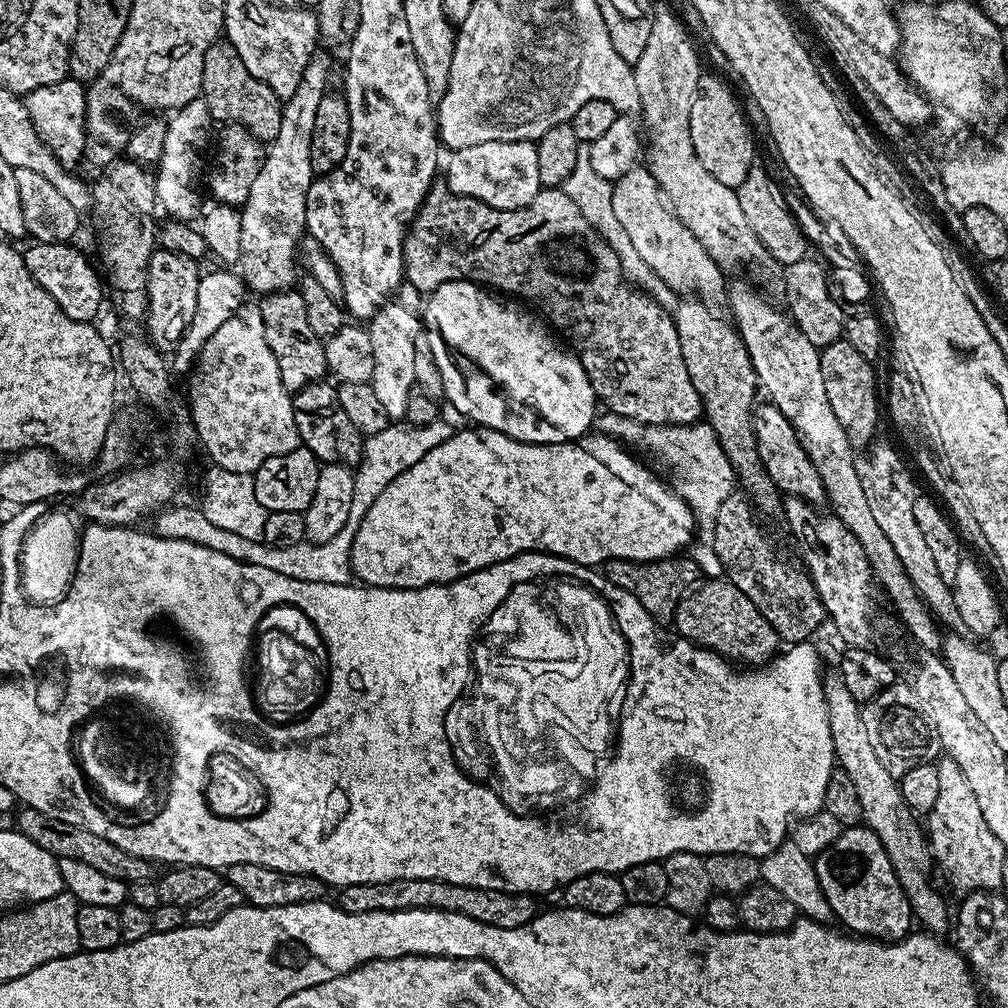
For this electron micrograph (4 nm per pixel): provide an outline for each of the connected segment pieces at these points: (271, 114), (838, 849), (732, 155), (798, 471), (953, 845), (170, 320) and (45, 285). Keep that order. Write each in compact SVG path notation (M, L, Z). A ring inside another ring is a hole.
M217 42L212 45L210 50L206 50L206 62L202 66L202 86L200 90L206 106L210 106L213 121L220 123L221 120L221 125L245 128L248 133L261 142L275 140L278 134L278 126L282 126L284 104L276 97L274 90L270 90L270 86L266 86L266 82L258 82L258 78L254 78L254 74L250 74L250 70L246 70L246 65L242 63L242 58L238 56L238 50L234 50L232 44Z
M866 826L845 827L840 837L815 857L814 863L820 889L826 902L830 902L832 915L845 924L843 927L849 933L860 938L895 942L913 931L912 907L874 830Z
M701 75L698 90L694 94L694 102L690 106L690 142L694 142L694 154L698 154L698 162L706 166L706 174L718 178L722 186L738 189L746 182L746 174L757 163L756 144L752 141L752 132L748 129L748 120L736 101L736 96L716 76Z
M762 402L753 409L752 425L759 458L762 459L766 472L770 474L777 491L783 495L800 497L808 504L821 507L827 501L825 486L822 485L817 467L806 454L805 448L801 446L793 424L770 402Z
M944 758L936 764L936 769L938 799L926 813L926 840L935 863L948 875L948 880L954 887L961 888L961 893L999 889L999 884L1004 880L1006 856L1002 842L998 842L998 838L994 838L993 832L990 831L990 826L986 826L986 818L982 818L978 798L974 795L970 782L966 782L966 774L962 774L958 762Z
M163 250L153 252L148 263L148 314L146 333L153 347L161 354L175 353L184 332L194 318L198 306L198 282L202 272L197 261L182 253Z
M39 242L29 243L29 248L26 248L26 259L28 261L28 269L30 270L30 274L34 278L34 282L38 282L38 286L42 286L42 290L46 290L46 294L50 294L50 298L54 298L54 302L58 302L58 306L62 310L62 314L66 314L66 318L74 318L78 322L92 322L97 318L96 315L100 312L100 307L104 304L104 292L106 296L106 288L100 285L100 276L96 273L96 268L91 264L90 261L87 260L86 257L83 256L82 253L79 252L76 248L71 248L73 245L71 243L65 242L62 244L42 244Z

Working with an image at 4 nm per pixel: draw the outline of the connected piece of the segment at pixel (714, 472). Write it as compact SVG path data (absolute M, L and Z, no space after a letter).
M605 411L599 417L598 428L601 433L607 434L625 445L637 444L642 451L657 456L672 471L671 487L677 496L687 502L691 512L698 513L698 540L704 544L693 543L690 548L690 558L700 567L701 573L705 577L723 577L722 562L718 562L718 554L712 545L712 535L718 510L722 506L722 502L726 502L728 495L734 491L737 479L730 458L726 458L711 426L707 422L697 422L687 426L682 424L663 426L639 424L630 418L622 418L618 414Z

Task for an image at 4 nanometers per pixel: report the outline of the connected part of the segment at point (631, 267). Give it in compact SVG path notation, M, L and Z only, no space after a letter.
M584 146L578 150L578 160L574 162L574 170L570 170L570 174L564 179L562 185L566 198L570 198L570 202L574 202L574 206L578 206L582 218L586 218L586 222L590 222L594 226L594 230L608 243L610 250L614 250L614 254L618 254L618 262L622 266L622 274L625 278L631 284L641 288L647 296L654 298L654 302L658 302L658 306L669 310L675 309L678 303L678 293L670 286L666 286L666 282L662 282L662 278L658 278L658 274L654 274L654 270L650 270L649 264L638 254L638 250L627 236L622 222L618 222L618 218L615 217L612 186L613 181L602 178L602 174L595 173L594 166L590 166L588 150Z

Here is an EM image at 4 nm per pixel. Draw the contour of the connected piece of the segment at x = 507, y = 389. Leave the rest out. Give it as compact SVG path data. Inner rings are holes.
M451 280L442 286L438 286L427 297L422 308L422 328L429 338L431 351L437 362L438 370L441 372L442 386L444 387L443 399L449 400L468 419L465 421L471 422L484 430L501 432L510 438L522 441L524 444L566 444L579 441L591 429L588 428L591 424L593 427L598 416L598 411L596 412L596 408L598 409L596 391L594 386L590 386L590 378L586 378L586 370L582 370L582 362L576 357L575 352L569 350L557 339L553 329L539 315L533 314L527 307L524 307L525 309L515 308L514 305L503 304L502 301L495 300L495 298L500 299L481 285L472 283L471 280Z

